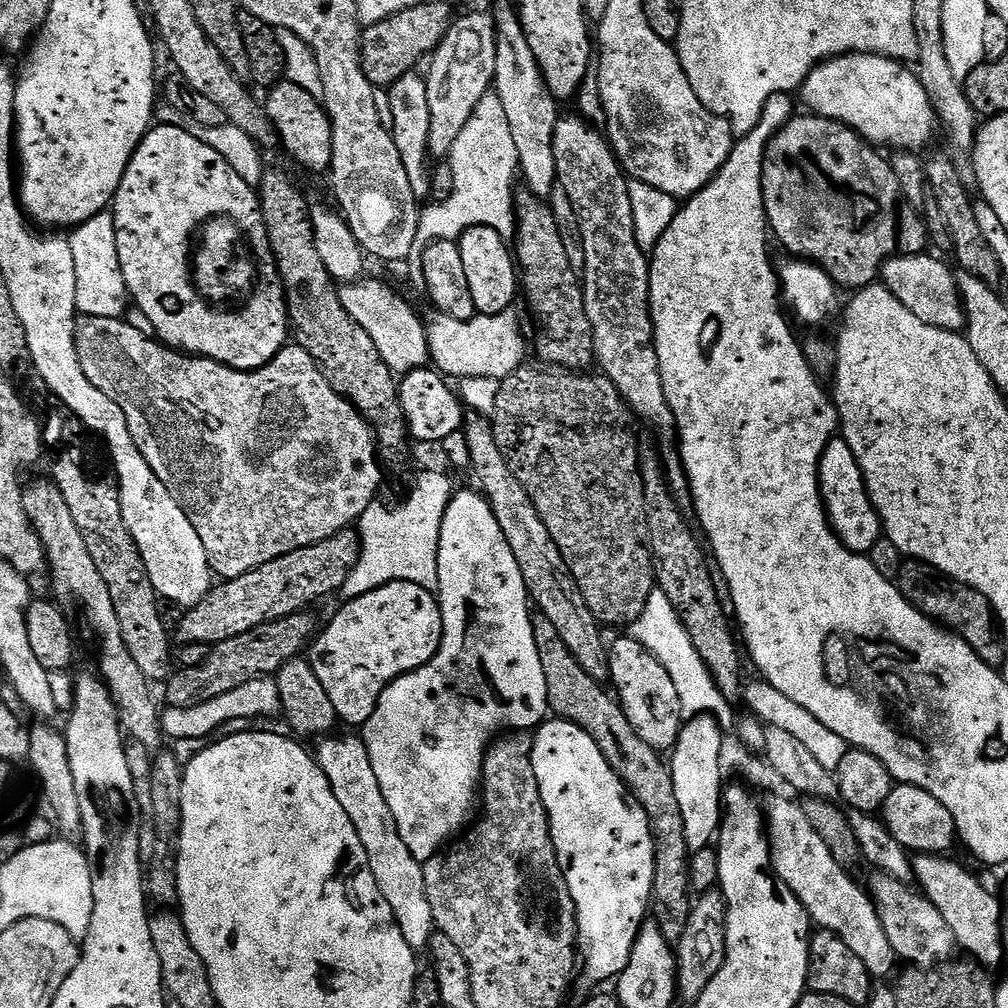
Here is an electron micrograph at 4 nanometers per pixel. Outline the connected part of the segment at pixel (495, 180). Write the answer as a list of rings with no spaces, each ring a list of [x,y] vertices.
[[[494,94],[486,95],[482,102],[474,110],[474,114],[466,126],[462,129],[462,134],[458,134],[458,142],[454,142],[450,163],[454,170],[454,194],[441,204],[429,203],[429,208],[425,207],[420,214],[418,222],[418,242],[425,249],[436,240],[456,240],[458,227],[456,228],[456,216],[468,216],[467,227],[486,226],[494,230],[505,242],[511,241],[516,235],[516,210],[514,207],[514,189],[518,184],[518,150],[514,150],[514,137],[510,134],[510,121],[506,118],[506,113],[502,111],[502,102]]]

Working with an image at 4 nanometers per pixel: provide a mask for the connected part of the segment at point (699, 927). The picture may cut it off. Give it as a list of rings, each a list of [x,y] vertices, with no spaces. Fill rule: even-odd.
[[[718,890],[699,893],[692,901],[692,909],[688,911],[688,917],[682,921],[684,928],[680,932],[680,941],[675,941],[674,951],[676,953],[676,990],[681,1001],[685,1000],[688,1006],[695,1005],[700,995],[714,982],[714,974],[722,970],[726,958],[726,930],[724,919],[726,918],[726,902],[724,895]]]

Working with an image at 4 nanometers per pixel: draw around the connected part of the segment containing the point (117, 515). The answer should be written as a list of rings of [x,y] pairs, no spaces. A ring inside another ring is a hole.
[[[63,415],[54,417],[42,432],[43,447],[47,455],[48,452],[52,455],[50,479],[58,486],[58,490],[62,490],[66,507],[78,530],[82,530],[82,538],[86,538],[86,550],[90,550],[90,558],[94,558],[98,574],[102,574],[106,586],[110,586],[110,598],[114,602],[118,622],[122,625],[122,638],[138,670],[142,670],[150,682],[167,681],[174,668],[174,648],[168,645],[170,628],[158,614],[158,597],[150,582],[150,574],[146,574],[142,554],[130,530],[126,530],[120,505],[120,489],[116,486],[95,488],[88,481],[84,473],[84,456],[80,453],[80,435],[86,432],[84,423],[77,416]]]

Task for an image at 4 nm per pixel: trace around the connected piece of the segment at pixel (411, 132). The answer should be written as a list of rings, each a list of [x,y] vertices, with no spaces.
[[[419,71],[407,72],[405,76],[398,78],[398,82],[394,82],[391,88],[387,89],[386,96],[388,96],[386,116],[390,121],[390,131],[394,138],[394,146],[398,146],[398,154],[402,158],[402,166],[406,166],[406,178],[410,178],[410,190],[414,190],[414,194],[418,198],[431,197],[432,174],[428,155],[430,98],[426,98],[426,79]]]

